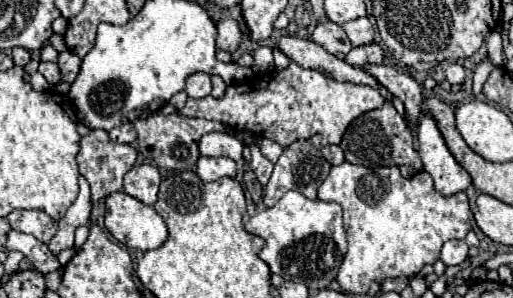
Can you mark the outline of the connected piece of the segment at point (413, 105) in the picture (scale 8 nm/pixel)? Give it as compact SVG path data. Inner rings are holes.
M366 64L364 70L374 76L382 86L386 86L396 98L402 100L402 104L406 106L408 126L414 130L420 116L420 102L424 98L422 86L408 72L398 72L396 68L384 64Z

